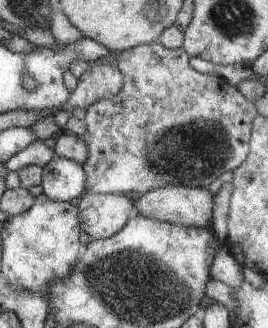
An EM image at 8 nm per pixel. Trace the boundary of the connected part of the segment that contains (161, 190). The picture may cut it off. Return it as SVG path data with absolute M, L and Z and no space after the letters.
M168 184L137 196L135 206L138 214L151 220L179 224L187 228L206 227L213 216L213 201L207 188Z

